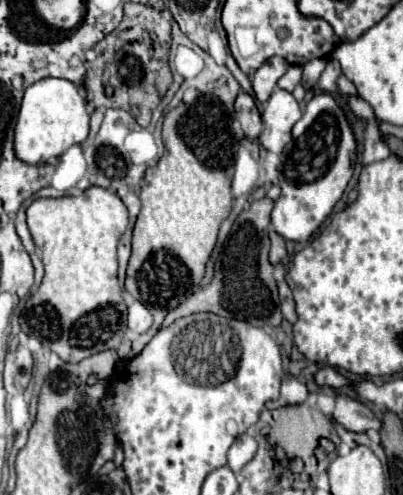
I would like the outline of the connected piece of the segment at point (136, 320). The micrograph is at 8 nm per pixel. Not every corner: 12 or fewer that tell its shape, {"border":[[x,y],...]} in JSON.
{"border":[[142,302],[128,308],[128,328],[142,334],[152,326],[152,312]]}

